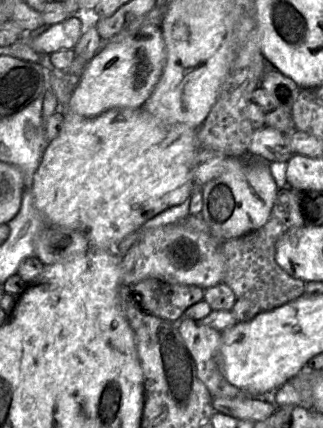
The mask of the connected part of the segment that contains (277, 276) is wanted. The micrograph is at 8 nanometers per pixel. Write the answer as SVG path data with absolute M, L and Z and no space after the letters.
M271 216L261 228L236 239L225 240L222 245L226 262L223 282L233 290L237 299L249 299L261 311L273 310L304 295L306 282L288 274L275 259L276 243L286 230L285 225Z

